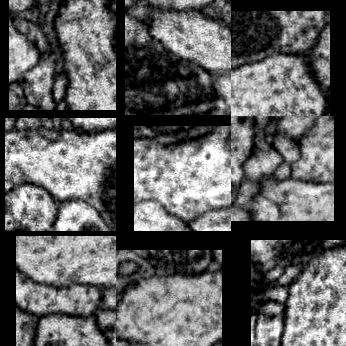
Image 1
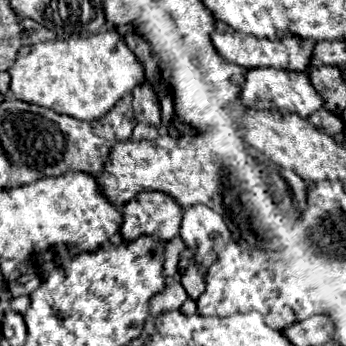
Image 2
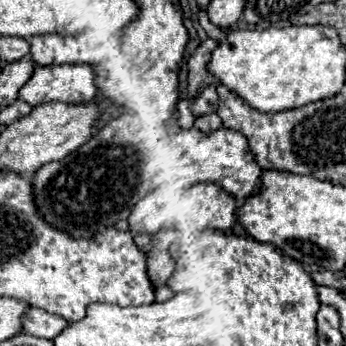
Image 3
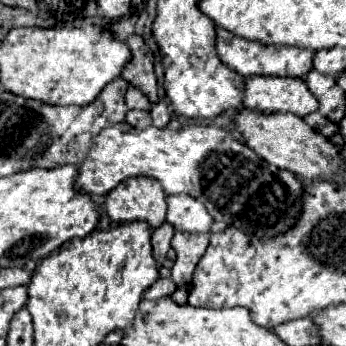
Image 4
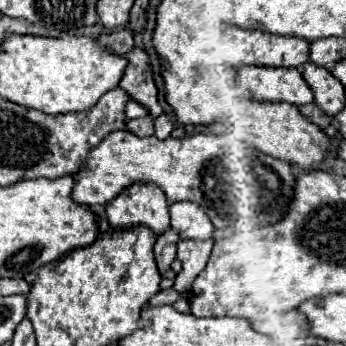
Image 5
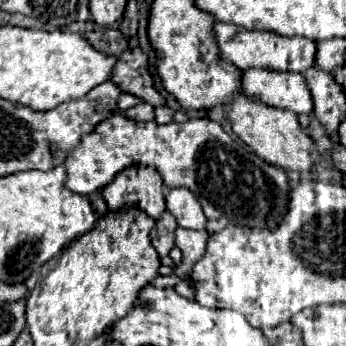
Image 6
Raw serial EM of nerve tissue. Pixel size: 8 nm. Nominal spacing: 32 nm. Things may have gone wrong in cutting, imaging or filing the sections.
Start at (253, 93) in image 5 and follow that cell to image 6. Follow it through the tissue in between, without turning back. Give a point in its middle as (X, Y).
(288, 91)

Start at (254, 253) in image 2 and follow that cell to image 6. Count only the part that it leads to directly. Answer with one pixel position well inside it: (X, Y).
(324, 251)

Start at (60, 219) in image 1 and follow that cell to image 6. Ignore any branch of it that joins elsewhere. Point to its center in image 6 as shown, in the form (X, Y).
(182, 204)

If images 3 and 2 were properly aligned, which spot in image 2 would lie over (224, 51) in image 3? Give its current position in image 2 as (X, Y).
(120, 53)

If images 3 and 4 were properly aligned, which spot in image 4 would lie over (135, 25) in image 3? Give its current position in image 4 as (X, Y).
(206, 22)

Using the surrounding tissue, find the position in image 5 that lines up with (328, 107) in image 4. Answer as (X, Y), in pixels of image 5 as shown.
(326, 98)

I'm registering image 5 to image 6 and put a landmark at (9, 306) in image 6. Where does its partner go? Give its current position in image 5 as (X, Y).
(9, 298)

